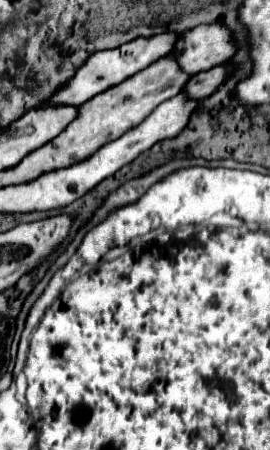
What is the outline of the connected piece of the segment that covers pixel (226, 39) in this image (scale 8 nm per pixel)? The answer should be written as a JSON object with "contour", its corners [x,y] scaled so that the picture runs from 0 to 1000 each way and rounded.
{"contour":[[[793,51],[689,69],[637,113],[637,127],[659,131],[689,162],[726,167],[844,136],[874,122],[874,113],[867,73],[830,51]]]}

